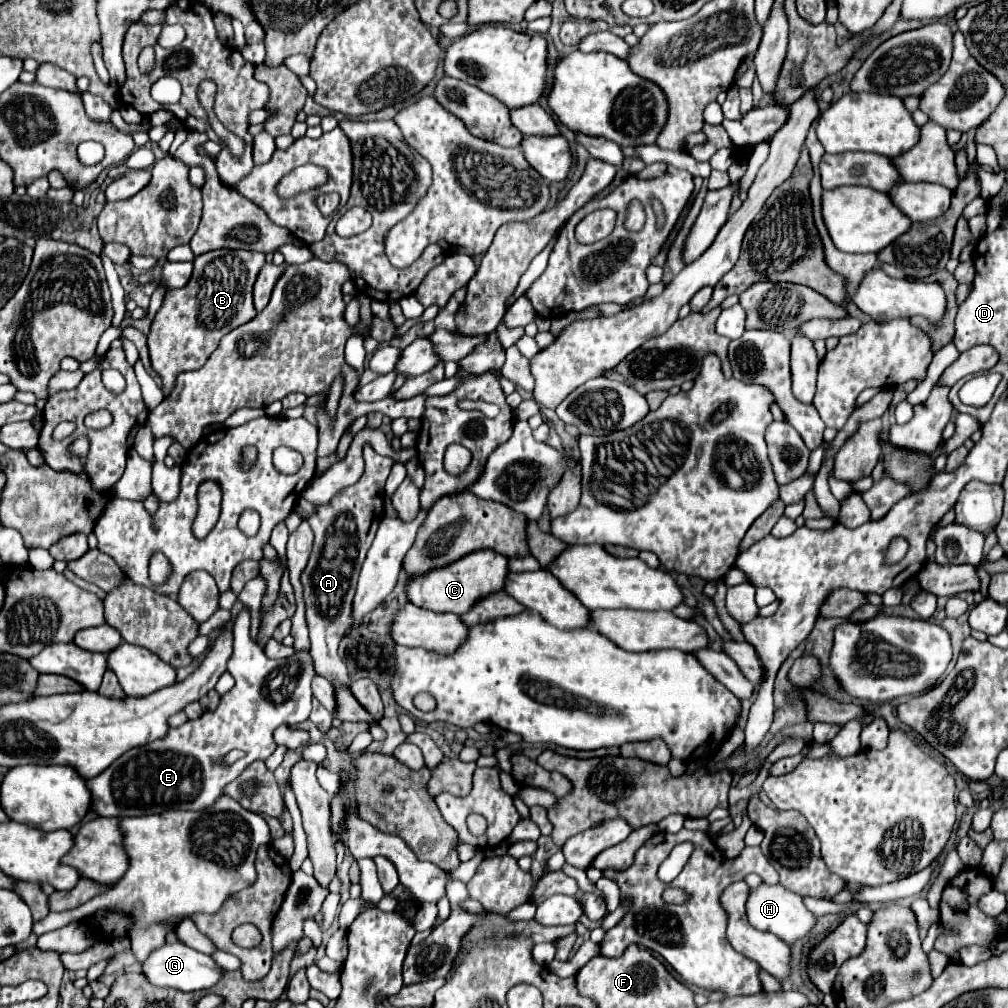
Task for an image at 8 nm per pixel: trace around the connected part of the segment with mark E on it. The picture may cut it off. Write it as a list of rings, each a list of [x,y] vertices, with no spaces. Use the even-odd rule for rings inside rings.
[[[241,611],[233,619],[233,653],[227,661],[227,671],[235,677],[235,685],[231,691],[227,691],[221,697],[219,707],[213,713],[203,713],[195,721],[187,721],[185,725],[171,729],[163,739],[147,743],[143,747],[135,747],[121,755],[119,761],[115,761],[107,771],[97,775],[97,779],[89,779],[87,787],[93,795],[93,805],[91,809],[97,811],[103,817],[141,817],[141,815],[153,815],[161,811],[171,811],[171,809],[191,809],[191,811],[201,811],[211,807],[225,791],[225,787],[235,781],[247,765],[251,765],[257,759],[267,759],[277,743],[273,741],[273,731],[279,725],[287,724],[297,726],[303,721],[307,721],[311,713],[311,681],[315,679],[315,665],[311,653],[305,651],[295,651],[287,659],[269,659],[255,641],[249,637],[249,611]],[[231,749],[241,749],[245,753],[243,759],[239,759],[235,765],[215,765],[215,759],[221,759],[225,751]]]

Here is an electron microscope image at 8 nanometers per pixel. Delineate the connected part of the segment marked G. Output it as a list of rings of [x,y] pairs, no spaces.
[[[165,943],[163,947],[159,947],[159,951],[153,951],[147,959],[147,963],[143,963],[143,975],[155,983],[157,987],[173,987],[179,991],[199,991],[199,989],[211,989],[215,987],[215,983],[221,981],[223,977],[223,969],[213,961],[211,955],[199,953],[183,943]]]

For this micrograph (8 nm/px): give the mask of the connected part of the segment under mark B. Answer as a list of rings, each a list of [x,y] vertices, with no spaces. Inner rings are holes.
[[[219,249],[195,257],[193,263],[195,269],[189,283],[181,289],[167,291],[147,337],[153,369],[163,377],[163,393],[171,391],[177,373],[201,369],[223,335],[257,315],[253,305],[253,285],[265,265],[263,253]]]

